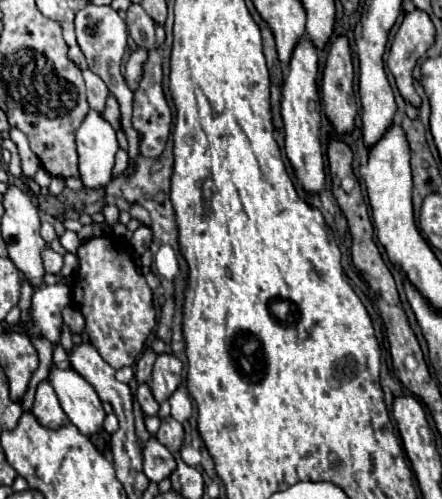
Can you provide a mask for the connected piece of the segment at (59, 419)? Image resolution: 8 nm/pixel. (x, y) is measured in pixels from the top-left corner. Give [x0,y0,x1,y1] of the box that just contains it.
[32,381,70,429]

